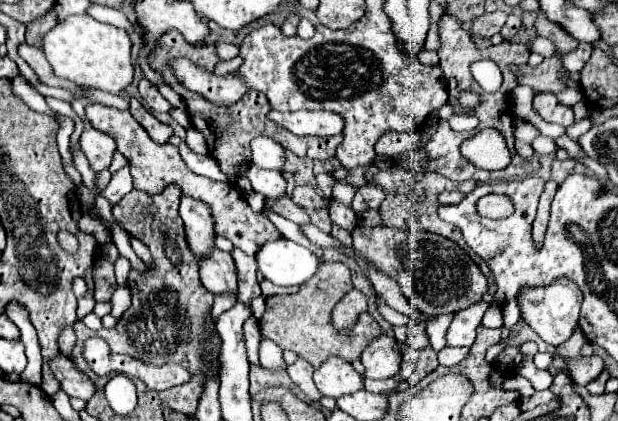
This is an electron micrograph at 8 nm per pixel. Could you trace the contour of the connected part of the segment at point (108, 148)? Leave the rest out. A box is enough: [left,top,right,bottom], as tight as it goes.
[81,128,117,172]

